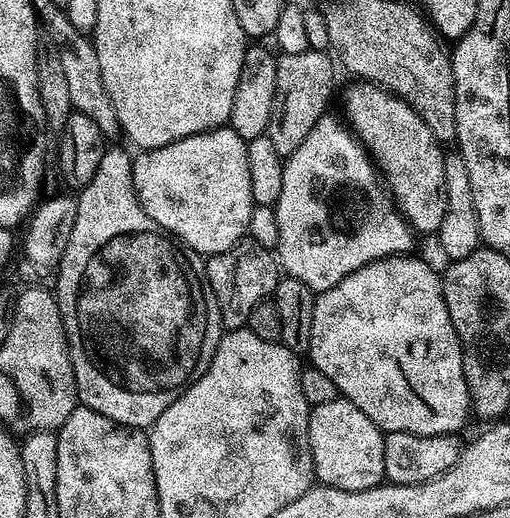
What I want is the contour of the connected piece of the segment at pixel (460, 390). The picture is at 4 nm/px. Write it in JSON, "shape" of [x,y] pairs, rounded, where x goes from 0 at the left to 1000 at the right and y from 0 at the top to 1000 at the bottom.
{"shape":[[[786,490],[782,494],[759,494],[747,502],[725,506],[694,529],[671,537],[663,552],[647,560],[625,566],[618,573],[614,591],[614,622],[610,624],[608,664],[600,681],[608,691],[610,708],[631,714],[647,737],[655,737],[661,759],[673,770],[694,776],[725,815],[733,815],[745,824],[745,832],[759,838],[765,834],[802,834],[804,838],[827,838],[829,842],[857,842],[875,838],[884,842],[900,836],[902,824],[918,811],[918,801],[927,801],[925,763],[914,745],[914,722],[910,720],[910,668],[902,662],[898,645],[890,637],[890,622],[882,622],[882,606],[875,598],[871,581],[871,562],[863,550],[865,535],[831,502],[822,502],[816,490]]]}

